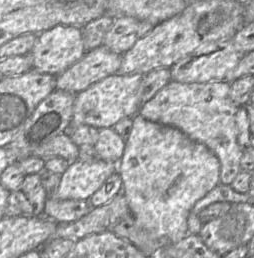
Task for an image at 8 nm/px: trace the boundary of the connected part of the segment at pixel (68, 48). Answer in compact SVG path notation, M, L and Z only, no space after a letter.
M56 25L37 34L30 51L32 68L57 76L80 60L85 52L82 27Z

